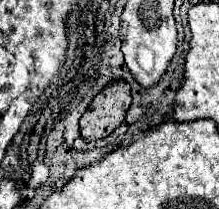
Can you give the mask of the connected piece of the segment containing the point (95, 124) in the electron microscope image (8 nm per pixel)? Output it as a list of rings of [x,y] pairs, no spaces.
[[[124,80],[110,82],[102,92],[96,94],[84,116],[80,118],[80,132],[86,140],[106,138],[116,130],[130,106],[130,86]]]

